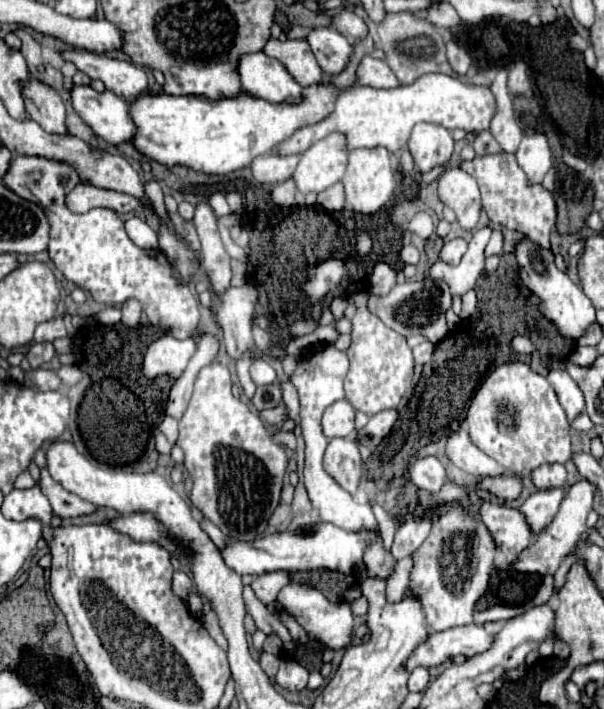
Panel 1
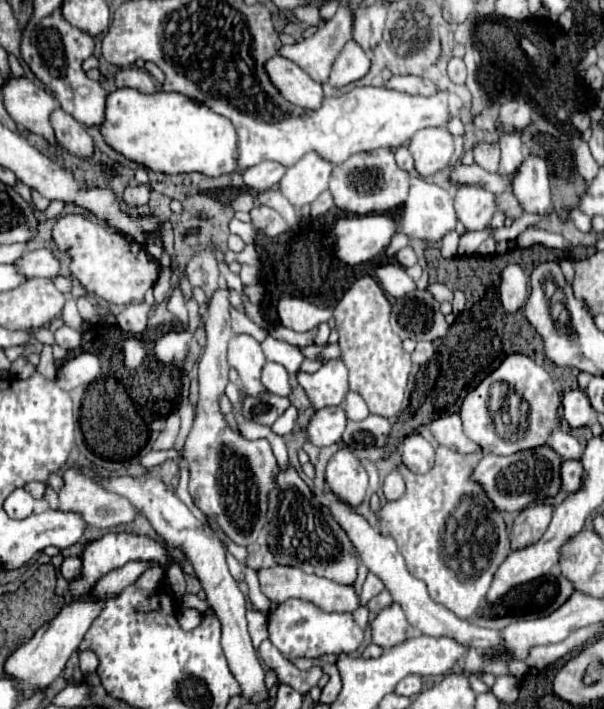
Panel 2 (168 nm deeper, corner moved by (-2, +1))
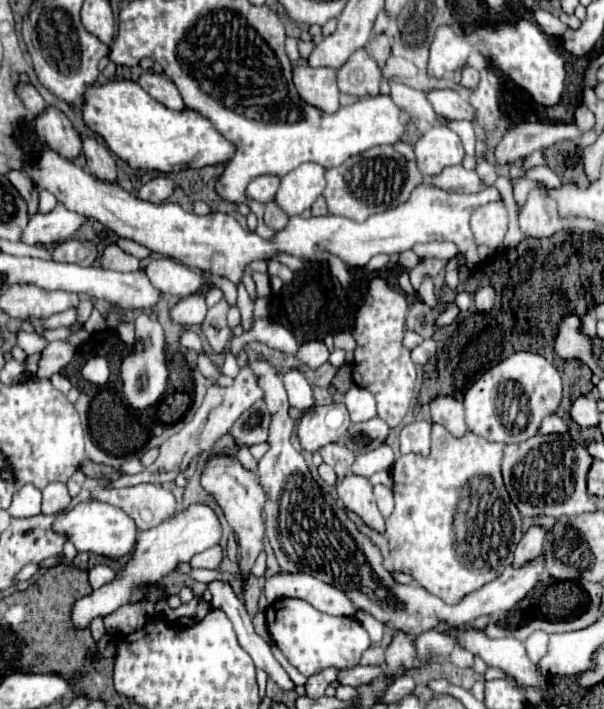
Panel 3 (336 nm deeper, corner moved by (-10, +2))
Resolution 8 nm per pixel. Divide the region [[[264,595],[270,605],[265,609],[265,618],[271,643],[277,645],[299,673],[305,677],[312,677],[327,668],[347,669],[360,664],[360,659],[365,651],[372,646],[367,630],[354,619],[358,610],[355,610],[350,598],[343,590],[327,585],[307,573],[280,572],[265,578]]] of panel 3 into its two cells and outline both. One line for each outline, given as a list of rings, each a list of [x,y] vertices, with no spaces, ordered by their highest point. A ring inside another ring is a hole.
[[[280,572],[265,578],[264,595],[272,604],[285,598],[298,598],[327,615],[354,617],[355,610],[343,590],[327,585],[307,573]]]
[[[280,599],[270,604],[264,612],[271,643],[277,645],[288,662],[307,678],[327,668],[340,670],[355,667],[372,646],[367,630],[357,619],[327,615],[303,599]]]

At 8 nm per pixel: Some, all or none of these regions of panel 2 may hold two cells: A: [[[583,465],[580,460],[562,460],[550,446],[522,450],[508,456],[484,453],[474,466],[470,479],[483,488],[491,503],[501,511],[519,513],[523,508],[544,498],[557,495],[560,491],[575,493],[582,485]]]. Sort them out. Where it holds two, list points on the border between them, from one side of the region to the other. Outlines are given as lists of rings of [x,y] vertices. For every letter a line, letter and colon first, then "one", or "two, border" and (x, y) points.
A: two, border (562, 460), (558, 467), (560, 490)

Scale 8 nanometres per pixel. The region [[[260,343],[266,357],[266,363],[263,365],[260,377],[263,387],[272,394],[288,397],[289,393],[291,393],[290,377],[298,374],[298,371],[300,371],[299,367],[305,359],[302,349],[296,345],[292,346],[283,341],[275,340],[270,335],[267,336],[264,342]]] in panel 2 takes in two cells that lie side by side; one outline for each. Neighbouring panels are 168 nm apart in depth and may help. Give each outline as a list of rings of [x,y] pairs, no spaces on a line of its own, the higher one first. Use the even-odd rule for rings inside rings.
[[[270,335],[267,336],[264,342],[260,343],[263,353],[265,353],[266,361],[281,364],[281,366],[285,367],[290,377],[298,374],[299,367],[305,359],[300,347],[275,340]]]
[[[266,361],[263,365],[260,380],[266,391],[272,394],[288,397],[291,393],[290,375],[281,364]]]

